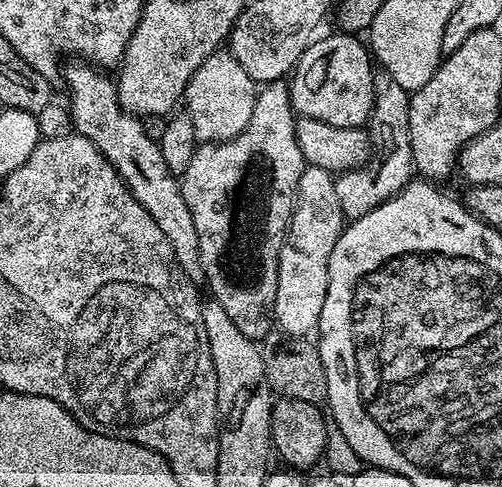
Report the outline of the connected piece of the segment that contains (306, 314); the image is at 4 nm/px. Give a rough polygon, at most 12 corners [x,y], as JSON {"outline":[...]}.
{"outline":[[306,166],[279,253],[273,317],[316,328],[346,226],[334,172]]}

